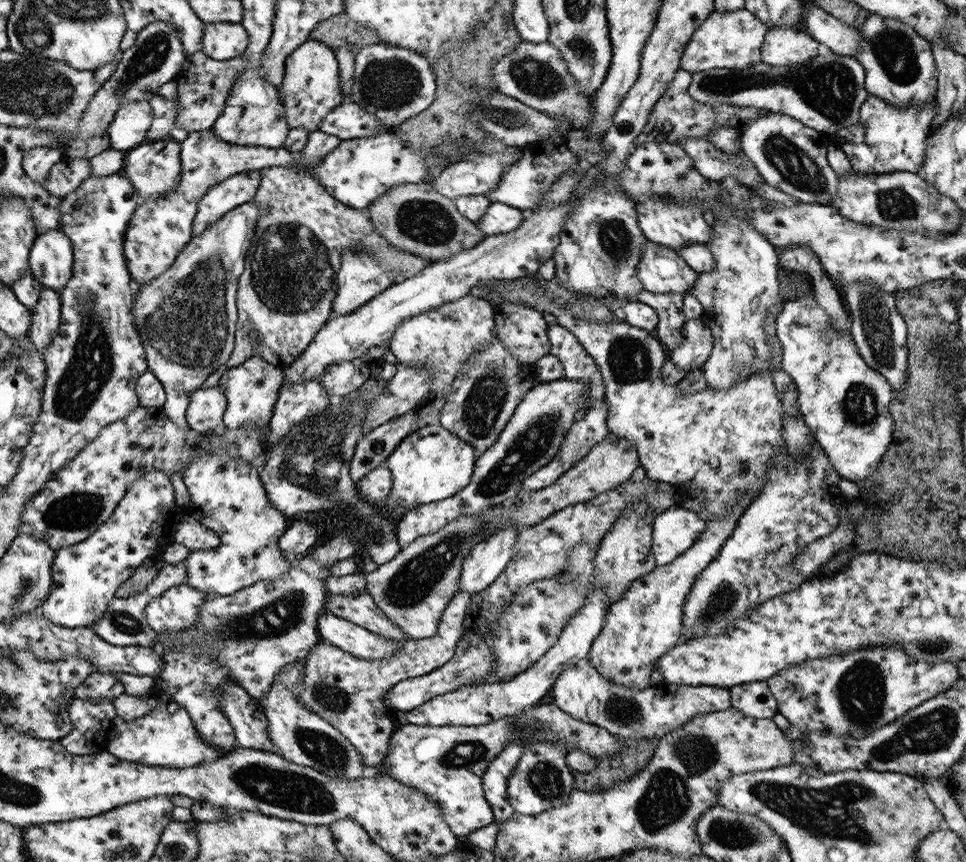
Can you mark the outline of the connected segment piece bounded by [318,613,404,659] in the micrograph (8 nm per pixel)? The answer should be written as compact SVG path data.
M331 614L318 618L320 641L332 643L361 659L383 659L400 650L404 643L378 636L353 622Z

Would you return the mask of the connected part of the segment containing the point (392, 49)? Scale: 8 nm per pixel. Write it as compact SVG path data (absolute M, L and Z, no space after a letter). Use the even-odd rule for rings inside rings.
M386 42L369 44L355 52L350 102L374 115L385 127L395 129L432 104L438 90L436 79L424 55Z

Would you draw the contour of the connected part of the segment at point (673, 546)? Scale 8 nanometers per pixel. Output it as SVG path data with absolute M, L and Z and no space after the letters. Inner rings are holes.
M674 505L655 516L651 551L658 565L673 562L685 553L707 527L707 520L683 506Z

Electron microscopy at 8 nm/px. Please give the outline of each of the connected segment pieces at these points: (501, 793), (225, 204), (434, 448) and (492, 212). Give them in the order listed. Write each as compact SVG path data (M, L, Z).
M511 740L506 748L490 762L482 775L484 797L492 809L494 821L508 821L515 812L508 799L508 780L518 765L524 749L523 744Z
M259 170L234 174L208 189L192 221L192 237L199 236L218 222L230 209L252 200L261 183Z
M435 423L415 430L399 442L384 462L392 473L392 488L383 505L407 512L420 505L450 498L470 482L476 459L472 446L444 426Z
M491 202L484 216L477 222L486 237L506 234L522 224L526 213L502 202Z

